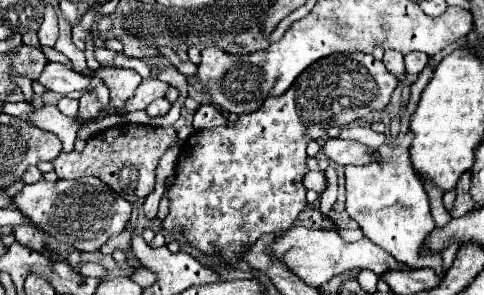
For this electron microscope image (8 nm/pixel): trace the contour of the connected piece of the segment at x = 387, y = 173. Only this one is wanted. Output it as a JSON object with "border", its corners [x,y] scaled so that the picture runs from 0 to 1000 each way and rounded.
{"border":[[[837,458],[829,492],[787,492],[787,546],[754,566],[713,566],[713,708],[733,742],[758,810],[808,858],[824,892],[841,905],[886,905],[903,932],[915,925],[915,885],[907,858],[874,858],[874,824],[899,776],[899,749],[886,715],[886,675],[845,539],[845,492],[853,458]]]}

